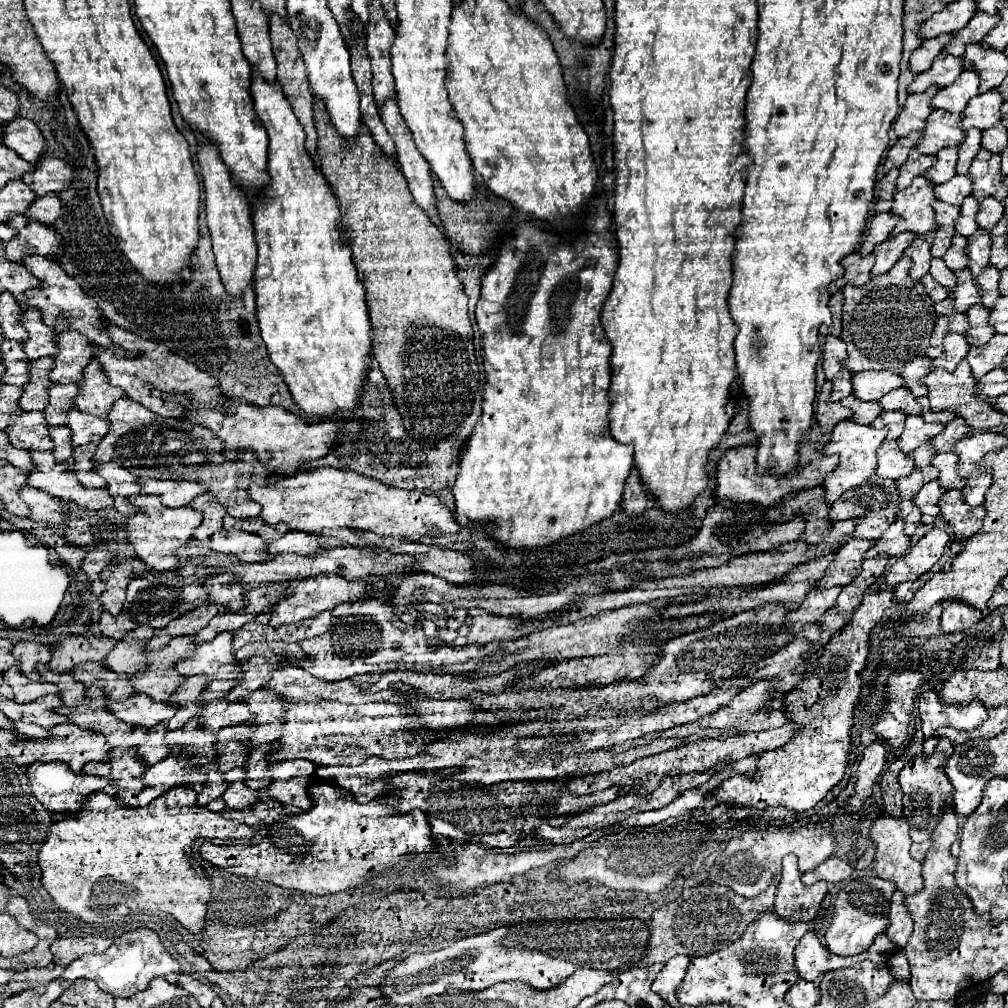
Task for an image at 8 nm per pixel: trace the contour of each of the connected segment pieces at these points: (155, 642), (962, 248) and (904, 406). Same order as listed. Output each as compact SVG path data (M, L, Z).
M206 604L204 606L204 612L200 610L194 610L194 612L188 612L184 616L180 616L178 620L172 620L166 628L158 630L156 636L144 646L146 650L160 650L164 648L164 644L168 644L168 640L176 638L176 636L188 636L188 634L196 634L198 630L202 630L212 616L216 616L220 612L220 604Z
M954 234L952 236L952 246L948 248L948 252L942 256L944 264L956 272L956 270L962 270L968 266L968 254L966 254L966 238L960 236L960 234Z
M904 386L888 392L884 398L880 398L878 404L882 406L884 412L886 412L886 410L900 410L900 412L904 412L904 414L914 414L914 416L922 414L916 398L914 398Z

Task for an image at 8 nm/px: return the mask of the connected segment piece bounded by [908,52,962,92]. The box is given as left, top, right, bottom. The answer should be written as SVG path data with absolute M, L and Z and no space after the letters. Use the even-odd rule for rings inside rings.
M940 52L934 58L932 68L922 72L922 74L918 74L916 80L908 86L908 92L924 92L932 84L938 86L938 88L950 86L960 72L962 72L962 58L956 58L956 56Z

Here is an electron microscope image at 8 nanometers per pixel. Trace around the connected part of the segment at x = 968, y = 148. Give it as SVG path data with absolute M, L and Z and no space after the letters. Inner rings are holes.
M970 128L966 130L966 138L964 142L958 146L958 164L956 164L956 174L968 174L968 168L974 160L974 156L978 154L980 146L980 138L982 132L978 128Z

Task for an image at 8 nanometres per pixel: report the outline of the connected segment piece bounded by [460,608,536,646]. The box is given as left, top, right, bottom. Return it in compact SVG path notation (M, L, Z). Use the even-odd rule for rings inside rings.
M474 608L468 610L468 616L474 620L470 626L470 634L466 638L460 638L460 646L478 642L478 644L488 644L492 640L504 640L504 638L520 638L526 636L528 632L534 632L534 624L520 626L520 618L504 618L496 614L488 614L483 609Z

